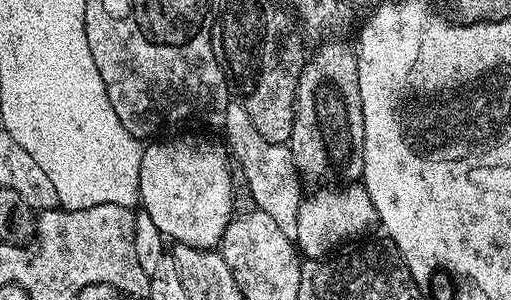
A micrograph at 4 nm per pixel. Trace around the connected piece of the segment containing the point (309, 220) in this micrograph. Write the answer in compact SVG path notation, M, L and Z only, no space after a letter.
M350 182L345 186L334 186L329 190L322 190L315 200L303 199L298 211L296 222L296 247L307 260L320 260L327 255L333 244L341 240L354 242L362 236L370 227L378 224L378 215L374 209L374 203L365 187L358 182Z

